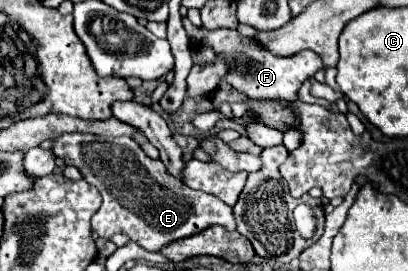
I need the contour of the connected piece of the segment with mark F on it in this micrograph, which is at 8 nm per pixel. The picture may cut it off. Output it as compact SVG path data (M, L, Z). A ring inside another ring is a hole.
M183 18L185 32L189 36L189 42L193 48L211 46L217 56L233 56L233 68L229 68L229 76L225 80L239 92L245 92L249 98L283 98L283 100L297 100L297 90L301 84L315 76L319 68L323 68L321 58L315 52L297 52L297 56L273 56L271 52L265 52L265 48L257 48L253 44L253 38L241 36L237 30L231 28L219 28L219 30L207 30L197 28L189 22L189 18Z

